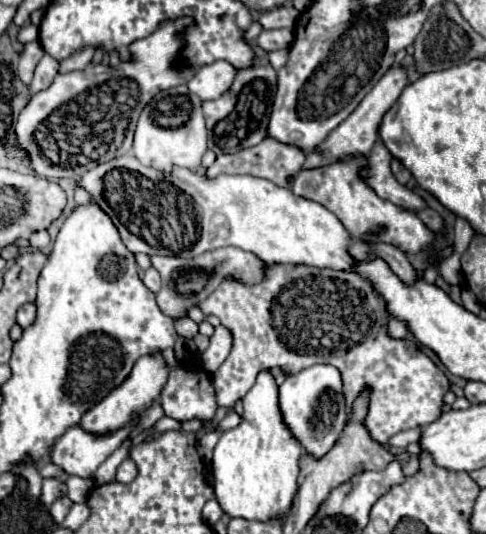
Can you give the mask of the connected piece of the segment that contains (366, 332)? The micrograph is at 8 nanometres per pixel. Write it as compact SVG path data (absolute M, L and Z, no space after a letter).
M267 265L263 281L255 285L245 285L233 277L223 277L219 287L199 303L199 309L207 315L221 319L233 335L233 347L221 367L213 373L217 403L221 407L233 409L239 399L255 385L261 371L271 371L279 367L285 375L295 375L311 365L333 365L339 369L343 379L343 395L347 403L347 417L351 419L353 403L361 393L369 393L369 409L363 427L369 431L375 443L385 443L389 437L423 427L435 421L443 409L443 397L451 389L447 375L409 339L393 339L387 333L389 313L383 297L377 293L375 285L359 275L357 271L335 271L317 269L307 265Z

